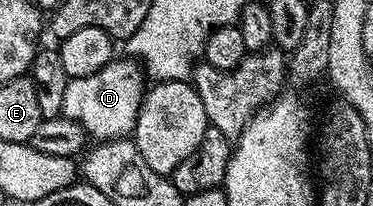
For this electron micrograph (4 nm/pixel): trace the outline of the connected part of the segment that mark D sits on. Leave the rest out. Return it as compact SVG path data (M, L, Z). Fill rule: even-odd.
M122 56L92 76L71 78L64 88L61 117L76 120L94 140L113 140L133 135L144 97L144 70L137 61ZM119 61L119 62L118 62Z

